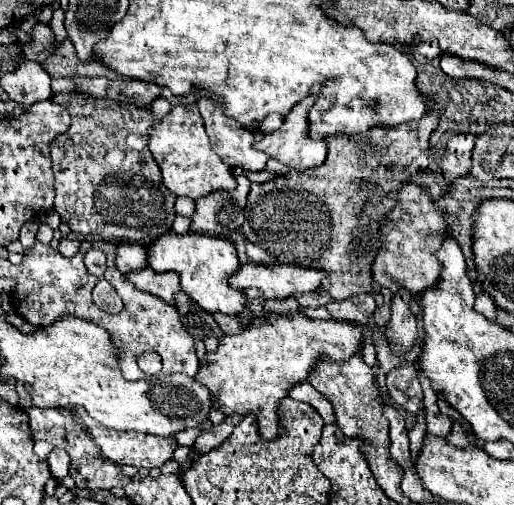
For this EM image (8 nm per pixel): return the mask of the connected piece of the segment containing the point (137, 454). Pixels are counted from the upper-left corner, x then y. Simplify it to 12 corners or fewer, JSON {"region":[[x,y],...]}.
{"region":[[83,408],[101,454],[115,464],[161,468],[173,458],[175,436],[119,432],[95,422]]}

